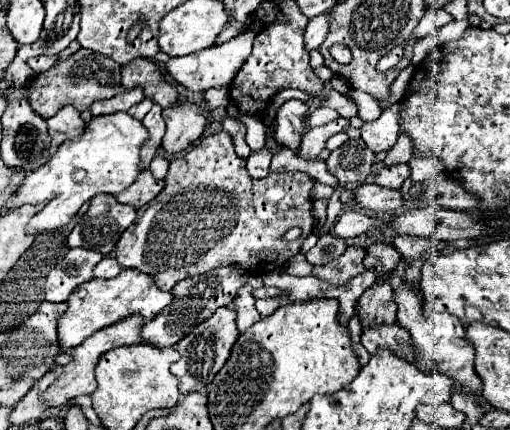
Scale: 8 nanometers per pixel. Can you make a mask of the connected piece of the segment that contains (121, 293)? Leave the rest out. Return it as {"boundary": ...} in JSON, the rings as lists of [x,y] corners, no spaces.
{"boundary":[[[123,269],[121,275],[117,275],[115,279],[91,279],[87,283],[81,283],[71,293],[69,309],[59,319],[61,347],[63,351],[67,351],[69,347],[77,347],[101,327],[113,325],[131,313],[139,313],[145,317],[145,321],[149,321],[157,313],[161,313],[161,309],[165,309],[171,301],[171,291],[159,291],[159,287],[155,287],[155,281],[149,275],[143,275],[135,269]]]}

